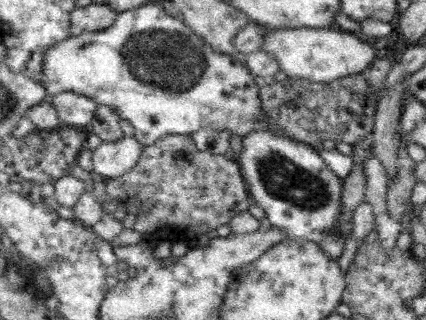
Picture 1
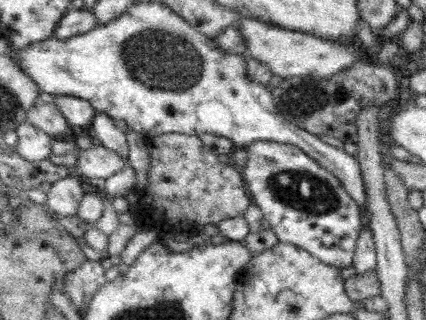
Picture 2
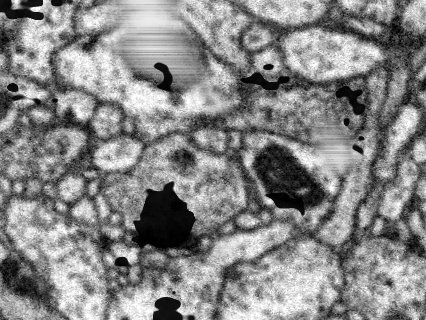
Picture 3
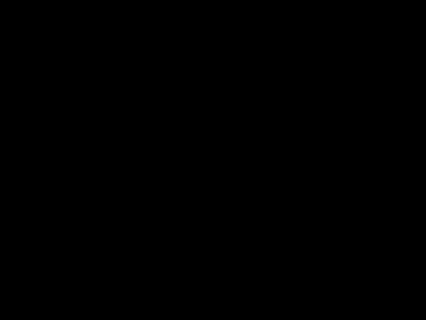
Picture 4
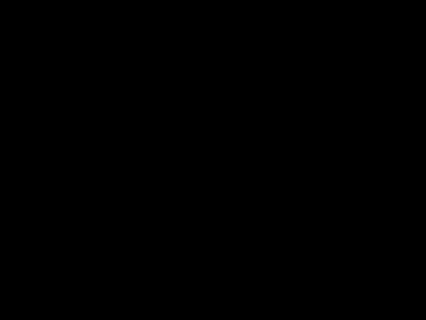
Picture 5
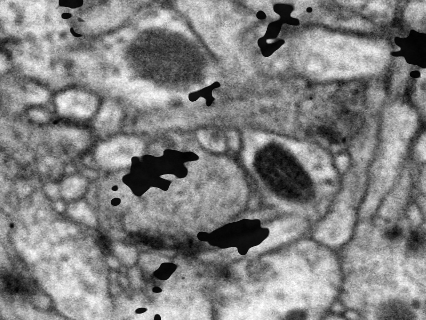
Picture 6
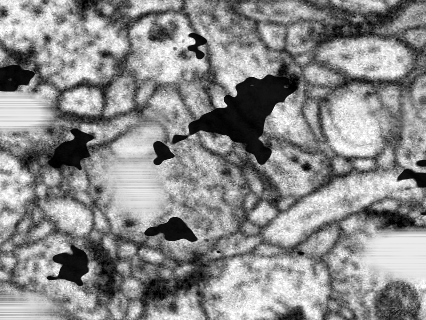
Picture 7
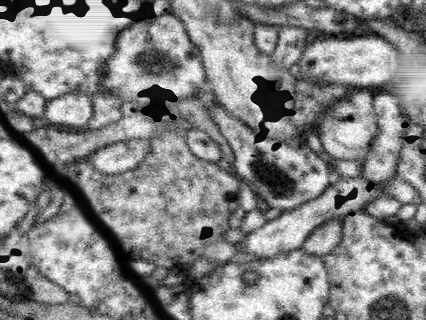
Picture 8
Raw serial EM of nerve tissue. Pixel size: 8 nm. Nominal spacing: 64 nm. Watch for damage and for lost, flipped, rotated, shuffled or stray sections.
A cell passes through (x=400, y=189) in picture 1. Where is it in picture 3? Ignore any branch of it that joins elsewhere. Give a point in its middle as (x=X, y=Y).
(x=400, y=195)

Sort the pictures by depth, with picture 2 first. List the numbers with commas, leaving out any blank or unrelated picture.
2, 1, 3, 6, 8, 7

